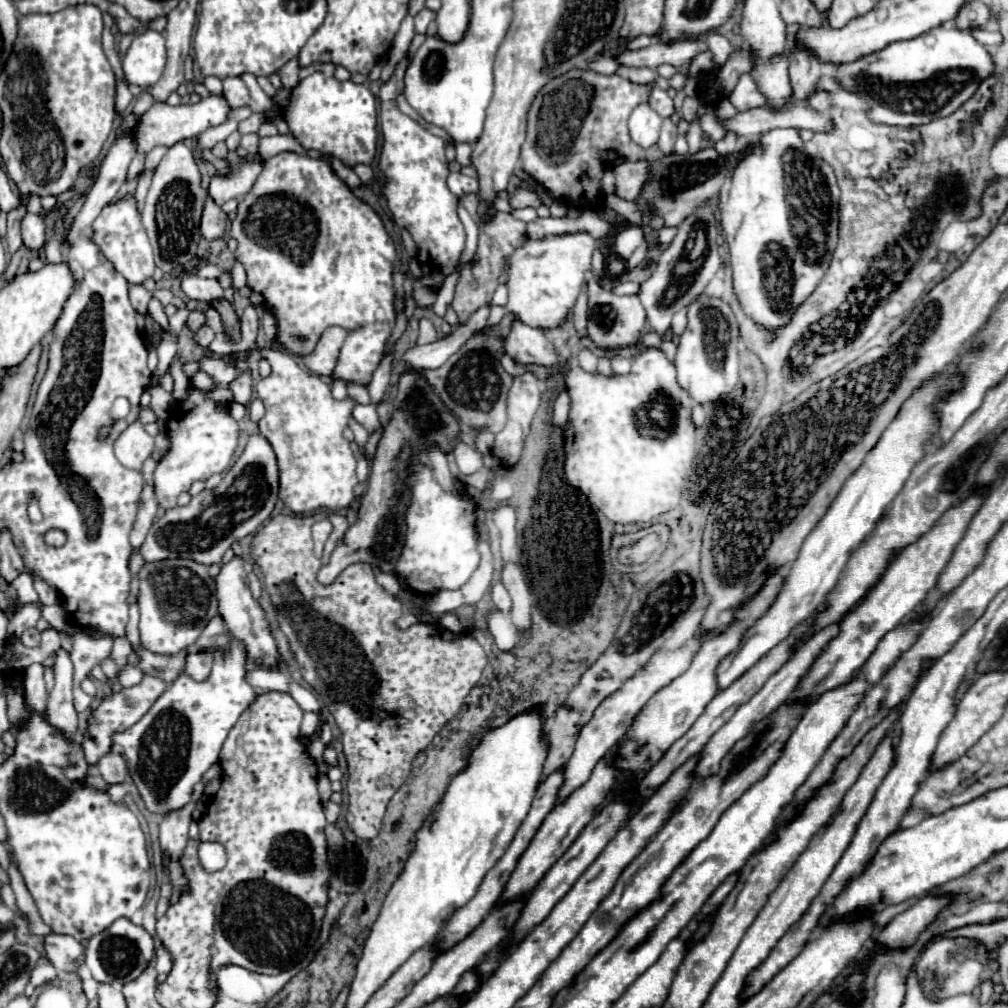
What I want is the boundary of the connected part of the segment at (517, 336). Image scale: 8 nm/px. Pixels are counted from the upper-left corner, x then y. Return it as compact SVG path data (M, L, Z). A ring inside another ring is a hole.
M520 320L512 322L510 332L504 338L504 350L518 364L542 364L542 366L558 364L558 356L552 344L546 340L544 332Z

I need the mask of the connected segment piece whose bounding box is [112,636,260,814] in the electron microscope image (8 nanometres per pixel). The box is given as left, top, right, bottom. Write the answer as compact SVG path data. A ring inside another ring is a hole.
M228 638L228 650L214 650L214 668L212 674L198 682L190 678L188 674L180 674L170 688L164 690L164 694L154 702L154 706L144 714L140 722L130 726L128 730L120 734L112 734L112 742L122 748L124 758L128 760L128 768L132 774L134 784L138 786L138 792L142 800L146 802L146 808L156 814L166 814L168 810L182 808L192 794L194 784L202 778L202 774L218 762L222 744L232 730L232 726L238 722L240 714L260 696L254 686L248 684L248 652L244 650L244 644L238 638Z

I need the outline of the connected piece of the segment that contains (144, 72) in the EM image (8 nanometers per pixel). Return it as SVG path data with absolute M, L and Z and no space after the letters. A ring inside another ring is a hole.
M146 30L138 34L126 56L122 58L124 74L130 84L138 84L142 88L150 88L158 82L166 64L166 48L164 36L154 30Z

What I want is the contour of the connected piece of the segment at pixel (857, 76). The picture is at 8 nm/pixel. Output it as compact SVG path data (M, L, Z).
M940 26L936 30L930 30L928 34L922 34L920 38L892 42L884 50L862 56L854 62L836 64L836 82L854 94L860 94L868 102L868 118L874 124L886 124L886 126L920 126L928 124L934 118L948 116L954 110L958 110L978 88L978 84L988 78L994 70L990 52L986 46L976 42L970 34L956 30L952 26Z

